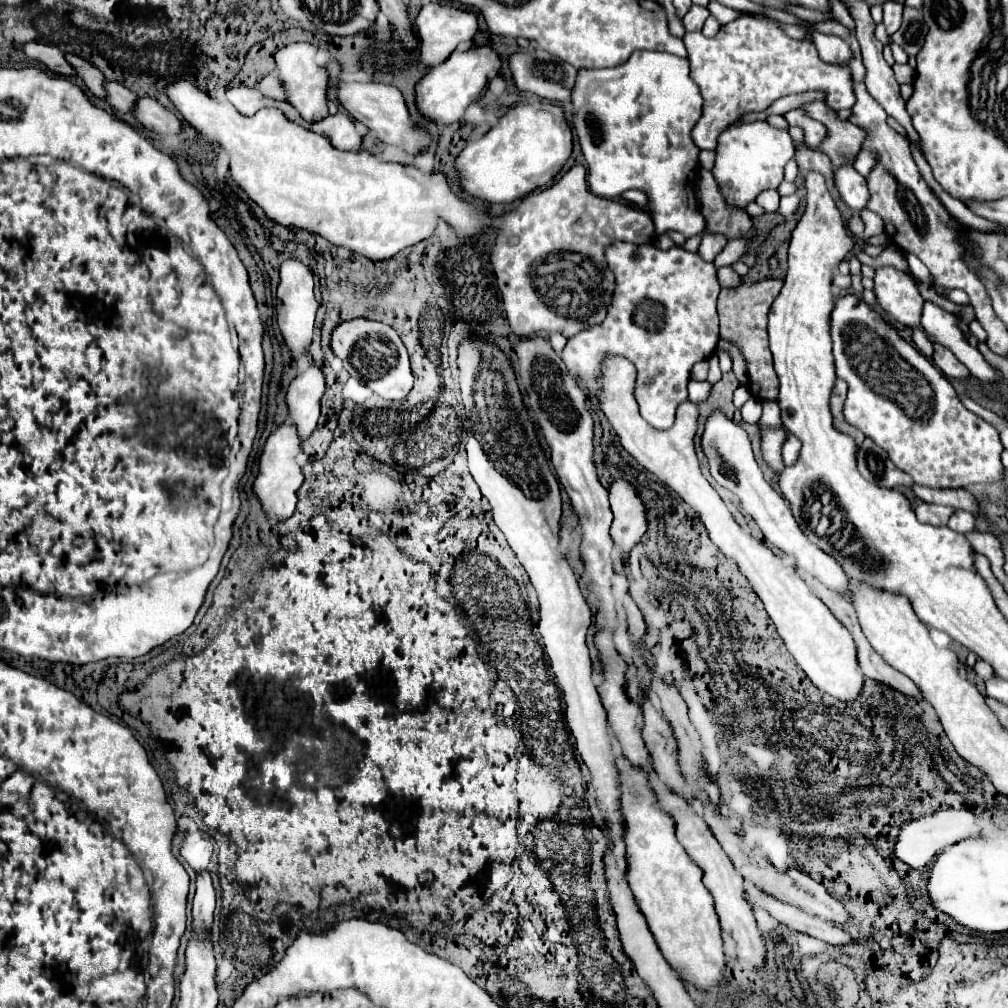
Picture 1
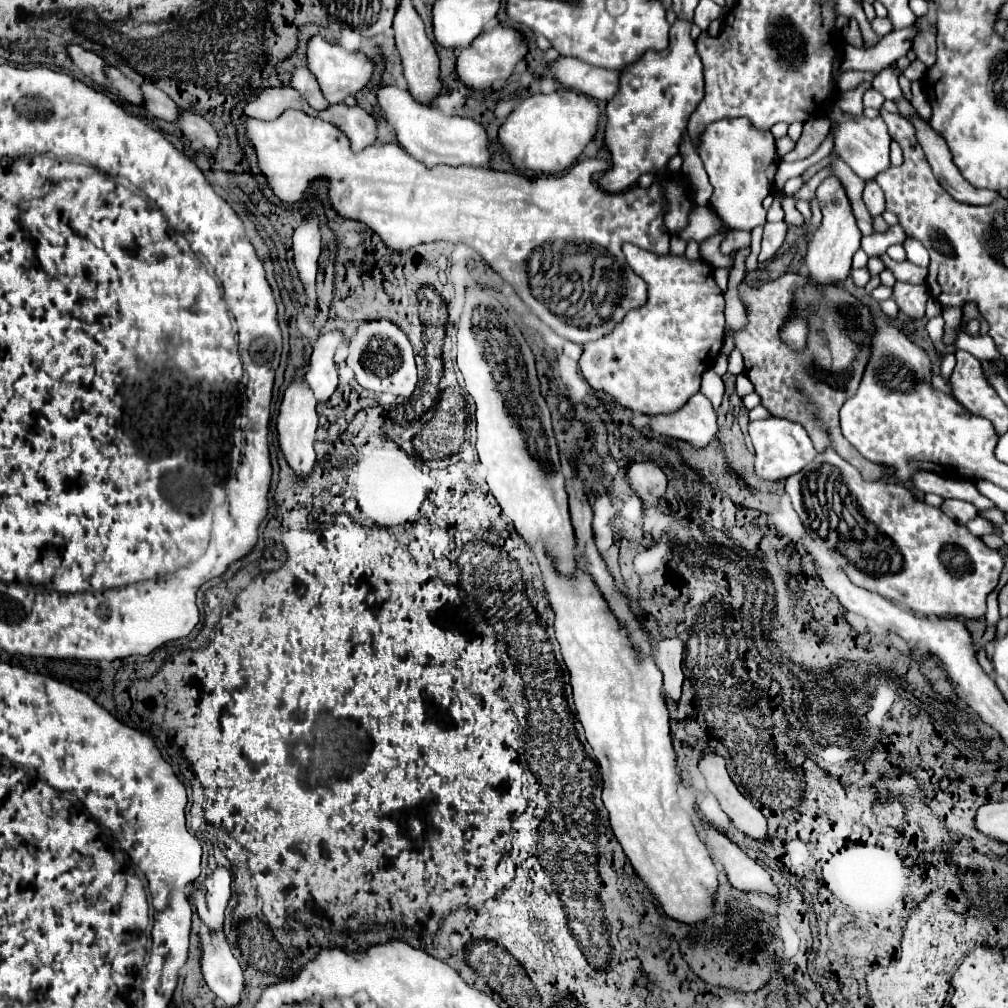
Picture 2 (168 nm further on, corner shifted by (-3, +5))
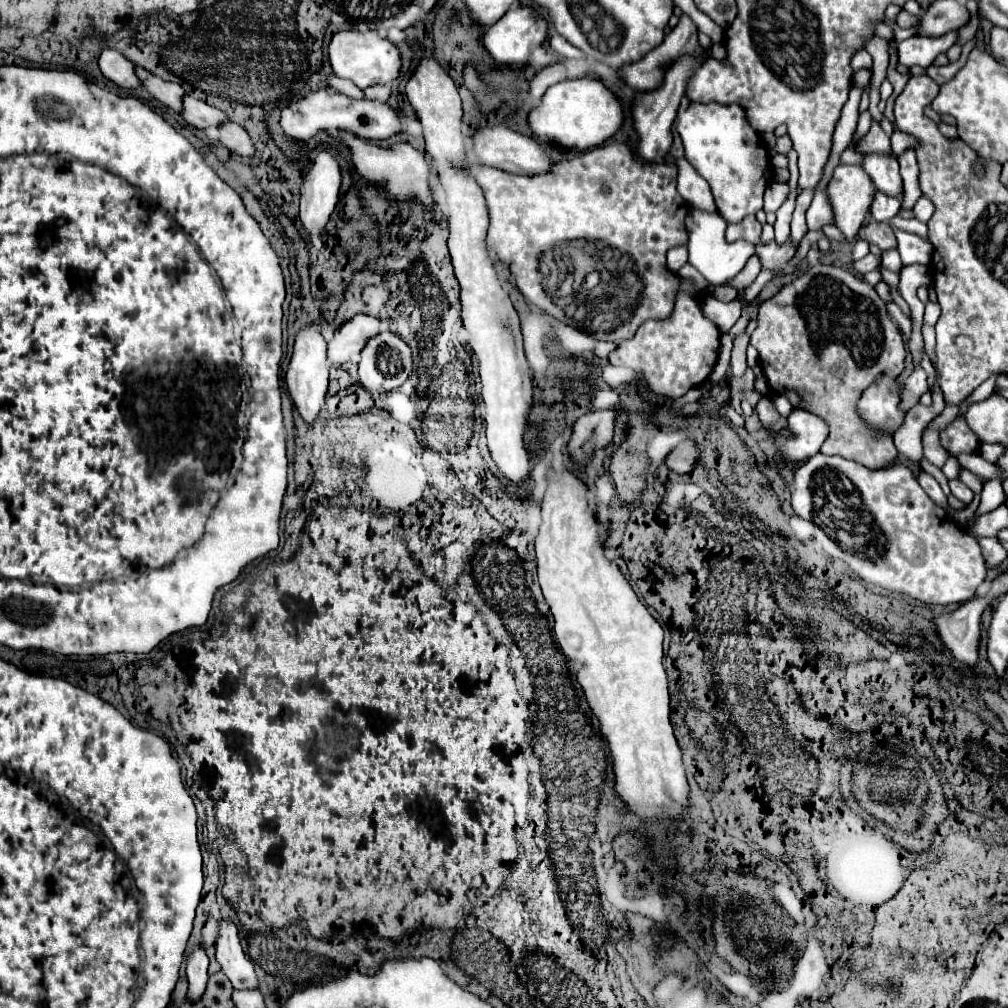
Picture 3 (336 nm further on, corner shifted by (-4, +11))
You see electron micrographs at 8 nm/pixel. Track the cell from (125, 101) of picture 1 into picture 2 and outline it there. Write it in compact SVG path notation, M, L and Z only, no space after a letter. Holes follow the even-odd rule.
M142 84L140 90L142 90L142 96L144 96L142 106L148 114L152 114L154 118L168 120L168 122L176 120L176 116L180 112L180 106L176 106L176 102L172 98L168 98L162 90L158 90L152 84Z

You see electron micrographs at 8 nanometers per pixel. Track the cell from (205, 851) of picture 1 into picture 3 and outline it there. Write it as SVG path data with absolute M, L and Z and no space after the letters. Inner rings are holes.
M221 922L221 934L217 938L217 960L221 962L221 970L227 974L235 990L251 990L259 986L255 968L241 948L239 932L233 922Z

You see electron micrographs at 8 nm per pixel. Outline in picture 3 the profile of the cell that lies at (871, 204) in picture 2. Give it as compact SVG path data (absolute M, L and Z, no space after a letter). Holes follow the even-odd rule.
M877 192L871 204L871 218L877 222L889 222L899 212L899 208L901 208L899 198L891 198L883 192Z

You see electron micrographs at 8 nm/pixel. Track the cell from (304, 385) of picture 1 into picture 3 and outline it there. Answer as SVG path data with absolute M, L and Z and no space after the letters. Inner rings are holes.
M357 314L335 330L335 336L327 346L329 362L343 362L347 356L359 356L367 340L371 340L371 336L377 336L379 332L381 328L375 316Z

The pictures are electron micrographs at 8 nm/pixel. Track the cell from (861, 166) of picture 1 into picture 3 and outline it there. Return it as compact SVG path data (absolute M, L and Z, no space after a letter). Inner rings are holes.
M895 130L891 136L891 146L893 146L893 154L903 154L907 148L917 148L919 140L907 132Z

